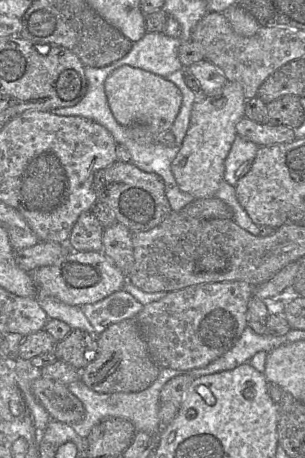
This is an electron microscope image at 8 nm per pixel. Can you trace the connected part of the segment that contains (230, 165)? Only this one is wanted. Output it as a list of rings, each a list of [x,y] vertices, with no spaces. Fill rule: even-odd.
[[[237,135],[225,160],[223,180],[234,187],[250,170],[258,148],[255,143]]]

